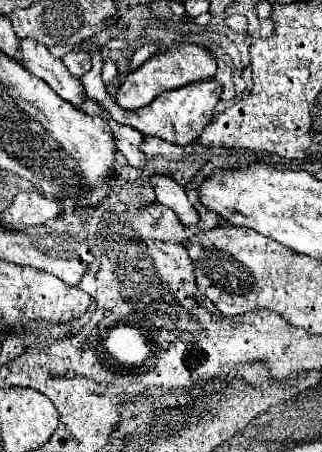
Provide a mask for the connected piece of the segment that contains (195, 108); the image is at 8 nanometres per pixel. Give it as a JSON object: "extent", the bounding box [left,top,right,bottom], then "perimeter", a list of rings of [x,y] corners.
{"extent":[48,37,222,145],"perimeter":[[[96,37],[92,39],[86,39],[78,45],[53,45],[48,47],[48,51],[58,58],[63,57],[72,51],[86,51],[90,53],[90,59],[92,59],[92,69],[84,75],[82,83],[84,83],[84,89],[86,89],[86,95],[90,99],[96,99],[108,113],[114,121],[122,123],[122,125],[130,125],[134,129],[138,129],[140,133],[144,135],[156,135],[168,143],[174,143],[174,145],[190,145],[194,139],[198,139],[198,135],[202,133],[202,129],[206,127],[206,123],[212,121],[212,115],[214,115],[214,107],[216,103],[220,101],[220,95],[222,95],[222,85],[210,77],[210,79],[202,79],[198,83],[190,83],[178,91],[170,91],[166,95],[160,95],[158,99],[154,99],[154,103],[150,103],[150,107],[142,107],[138,111],[126,111],[122,107],[118,107],[118,103],[114,101],[114,97],[108,95],[108,91],[102,87],[102,79],[100,79],[100,73],[102,73],[102,53],[100,53],[102,45],[96,41]]]}

